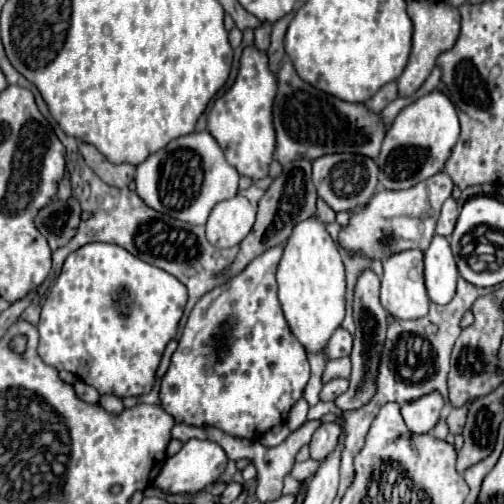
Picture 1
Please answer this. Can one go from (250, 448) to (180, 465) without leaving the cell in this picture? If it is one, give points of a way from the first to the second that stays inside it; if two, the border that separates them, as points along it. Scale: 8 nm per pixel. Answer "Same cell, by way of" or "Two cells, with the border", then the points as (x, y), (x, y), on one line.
Two cells, with the border (183, 443), (187, 443), (193, 438), (211, 439), (216, 441), (226, 451), (229, 460)

